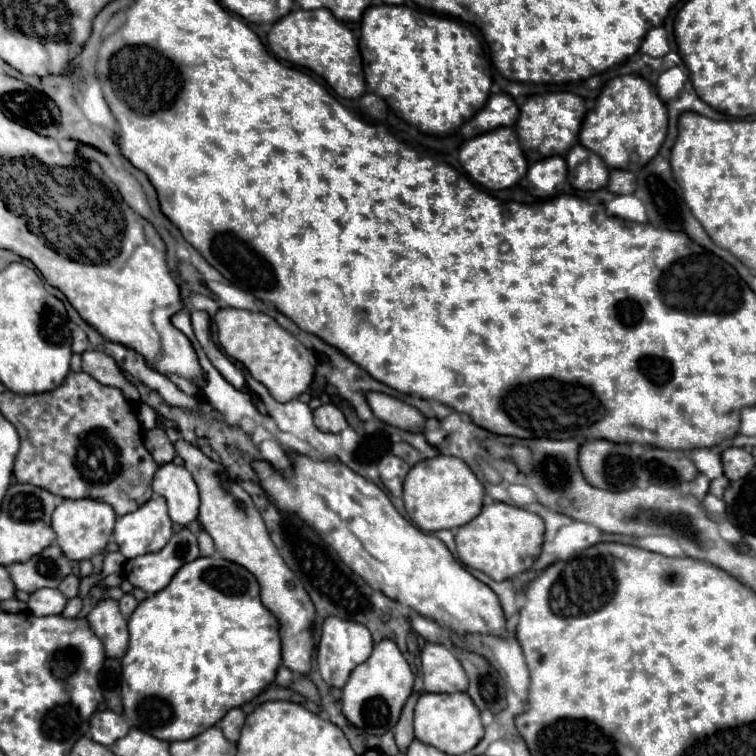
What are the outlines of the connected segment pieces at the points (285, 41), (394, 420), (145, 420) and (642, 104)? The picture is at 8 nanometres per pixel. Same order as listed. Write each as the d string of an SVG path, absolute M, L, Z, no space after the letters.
M326 8L292 10L272 26L272 32L268 32L268 44L280 60L304 66L322 76L328 86L342 98L360 98L366 92L364 72L358 58L358 40Z
M370 392L368 404L370 404L374 416L390 426L396 426L396 428L402 428L408 432L424 430L426 418L422 416L422 412L418 412L414 406L404 404L398 398L392 398L392 396L380 394L380 392Z
M148 404L138 406L138 418L140 418L140 424L144 430L156 428L156 412Z
M642 76L612 78L600 92L596 108L588 112L580 130L580 144L596 152L608 168L630 168L638 172L660 150L668 130L668 112L664 102L656 96L654 86Z

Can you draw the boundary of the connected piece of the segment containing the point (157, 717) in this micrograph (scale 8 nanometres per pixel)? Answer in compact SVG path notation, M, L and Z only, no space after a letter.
M208 556L208 558L196 558L194 562L184 564L172 578L172 582L158 594L146 598L144 602L138 604L138 608L134 610L134 614L128 620L128 630L130 630L130 646L126 656L122 658L122 682L121 694L123 703L123 712L126 718L138 728L144 730L160 740L166 742L174 742L174 740L190 740L192 736L198 736L200 732L208 730L210 726L218 724L224 714L232 708L240 708L246 702L254 700L260 692L264 692L276 678L276 670L282 664L282 656L280 656L280 622L276 620L276 616L272 616L272 612L268 612L268 608L264 608L262 600L260 600L260 586L256 582L256 578L242 566L224 560L220 556Z

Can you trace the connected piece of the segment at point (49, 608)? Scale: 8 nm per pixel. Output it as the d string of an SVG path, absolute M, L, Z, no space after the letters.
M42 588L30 594L30 612L34 616L52 616L52 614L62 614L62 610L68 604L68 598L54 588Z

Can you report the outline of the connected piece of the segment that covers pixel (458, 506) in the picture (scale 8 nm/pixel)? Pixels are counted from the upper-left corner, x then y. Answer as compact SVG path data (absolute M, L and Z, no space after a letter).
M436 456L418 462L404 480L404 506L414 524L426 532L452 530L474 520L482 510L484 486L470 466L456 456Z

